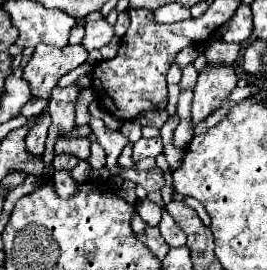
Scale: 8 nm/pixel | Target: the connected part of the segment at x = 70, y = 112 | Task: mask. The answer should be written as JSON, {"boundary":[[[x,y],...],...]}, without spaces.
{"boundary":[[[75,84],[67,86],[67,88],[59,88],[53,90],[53,98],[49,100],[49,114],[51,114],[51,128],[47,134],[47,150],[43,152],[43,160],[45,160],[45,177],[52,178],[54,170],[51,169],[51,160],[55,158],[53,154],[53,146],[59,138],[63,138],[65,134],[69,134],[77,124],[75,124],[75,102],[77,102],[77,94],[79,88]]]}

